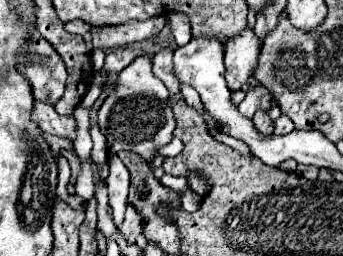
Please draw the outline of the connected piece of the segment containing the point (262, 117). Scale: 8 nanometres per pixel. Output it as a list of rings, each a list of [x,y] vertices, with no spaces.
[[[258,110],[258,112],[254,114],[252,122],[254,122],[254,126],[260,130],[260,134],[264,134],[264,136],[270,136],[272,130],[274,130],[274,122],[272,122],[272,118],[268,116],[268,112],[264,112],[264,110]]]

